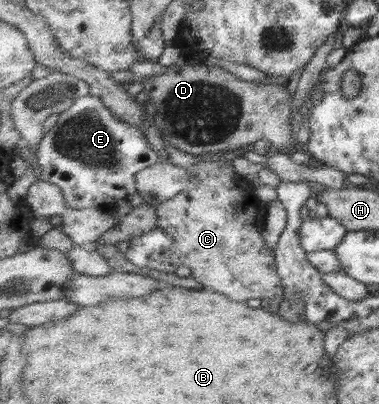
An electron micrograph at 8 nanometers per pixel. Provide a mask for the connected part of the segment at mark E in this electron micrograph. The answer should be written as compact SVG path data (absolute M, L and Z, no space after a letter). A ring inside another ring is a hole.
M91 94L79 97L70 109L60 114L60 119L39 142L37 162L41 166L41 181L55 184L64 194L67 206L77 210L100 208L114 211L131 200L137 192L136 174L159 162L157 152L149 146L145 133L117 118L101 98Z

